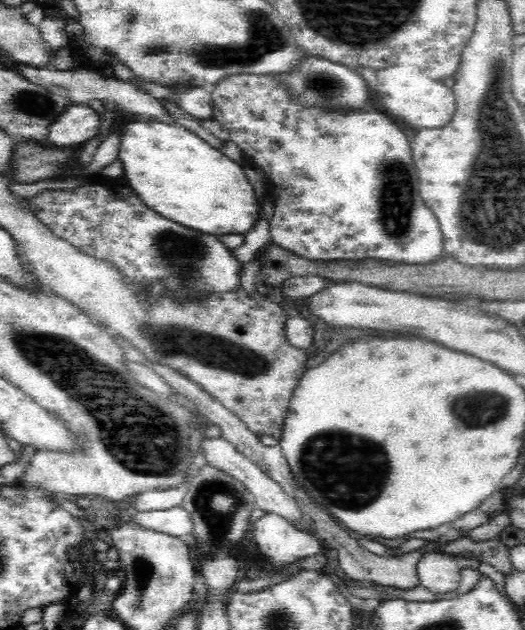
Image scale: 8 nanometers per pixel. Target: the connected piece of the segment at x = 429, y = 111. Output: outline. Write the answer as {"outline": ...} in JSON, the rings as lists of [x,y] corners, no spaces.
{"outline":[[[389,66],[387,70],[377,72],[377,92],[381,98],[381,104],[395,112],[395,116],[401,116],[405,122],[417,126],[417,128],[437,128],[451,122],[456,112],[456,98],[451,89],[439,80],[431,77],[426,70],[417,70],[415,66]]]}

